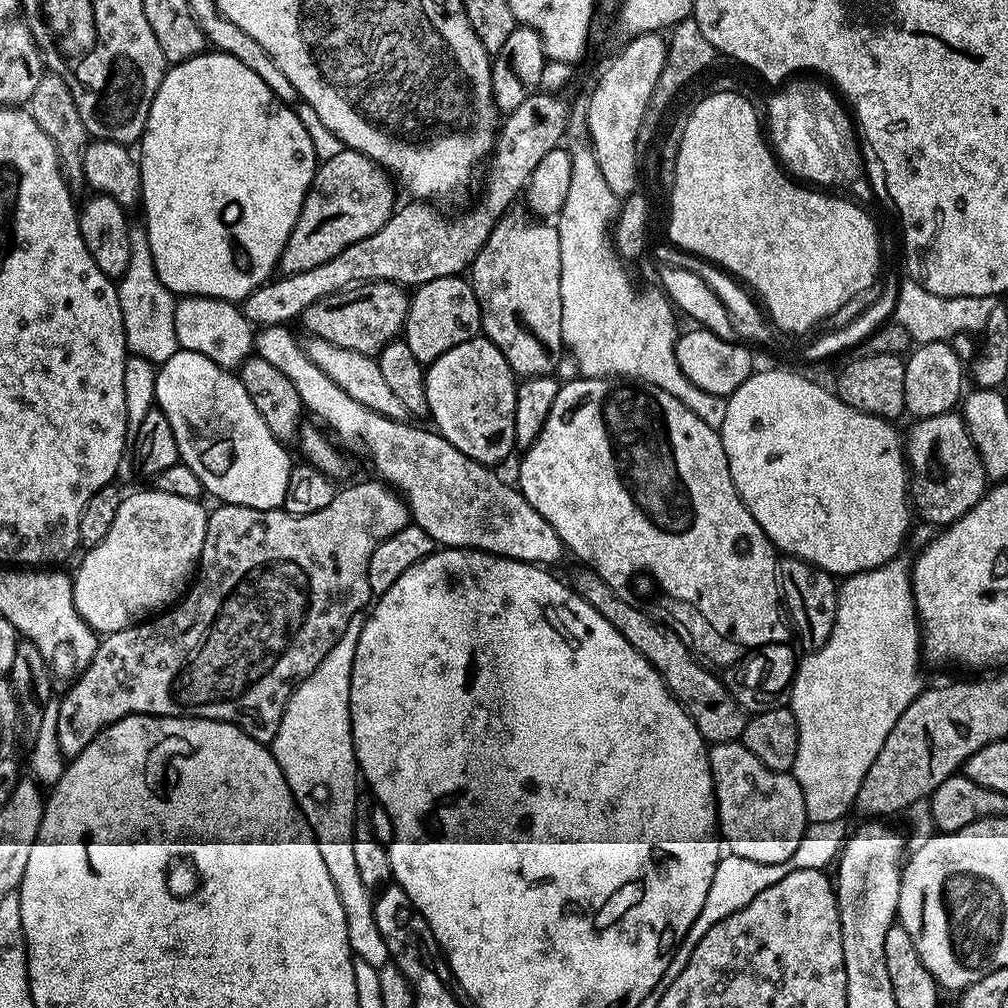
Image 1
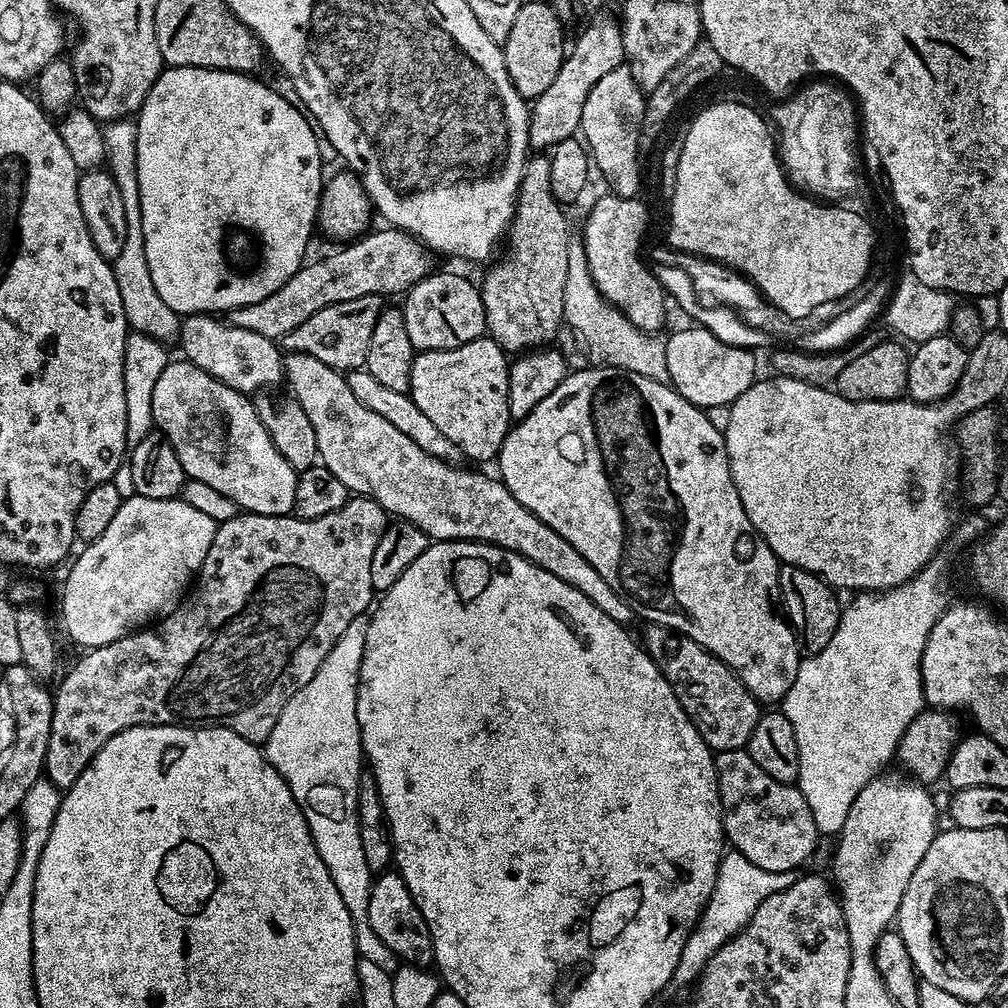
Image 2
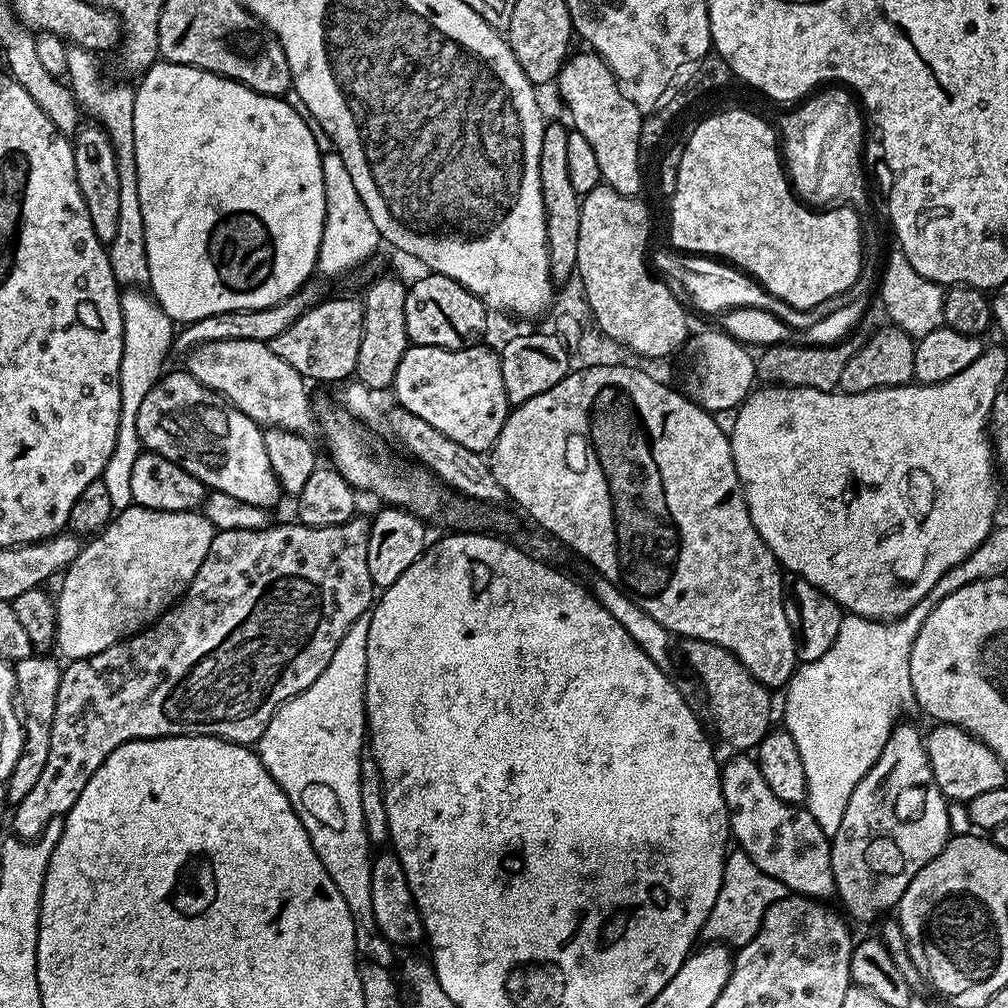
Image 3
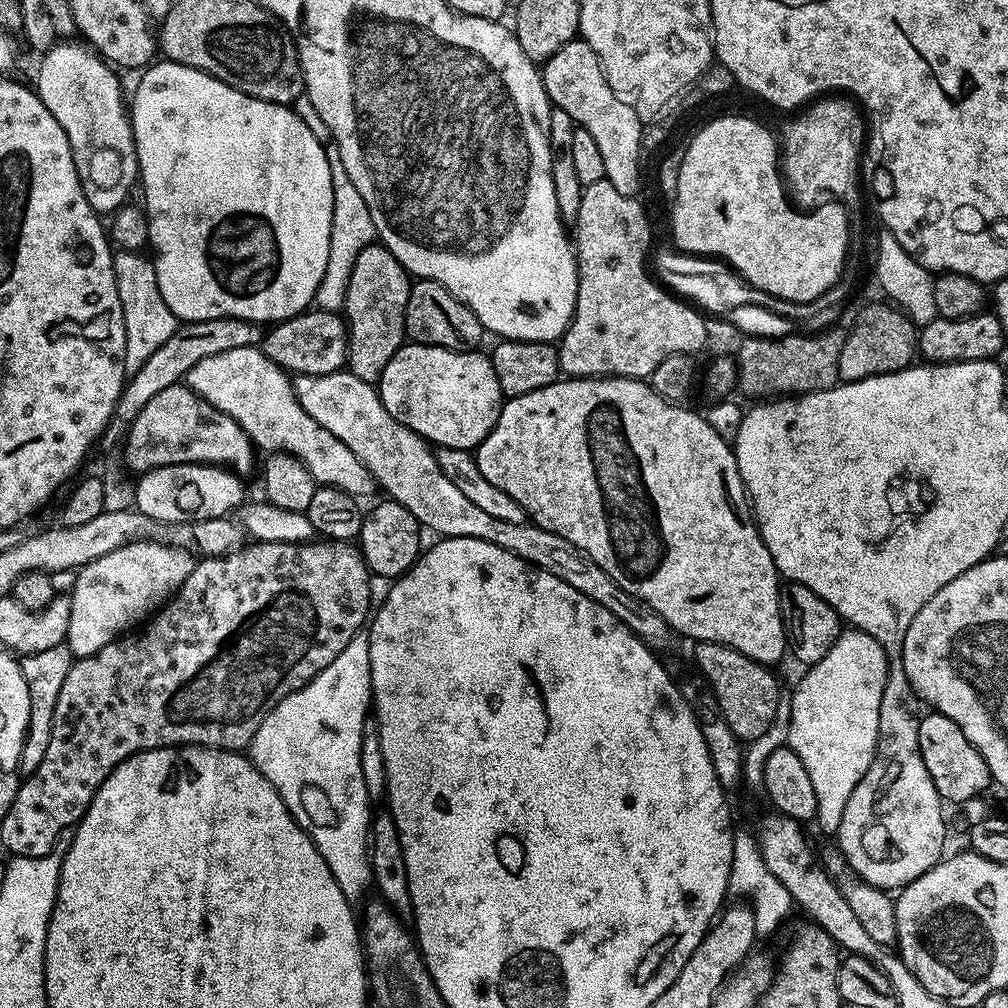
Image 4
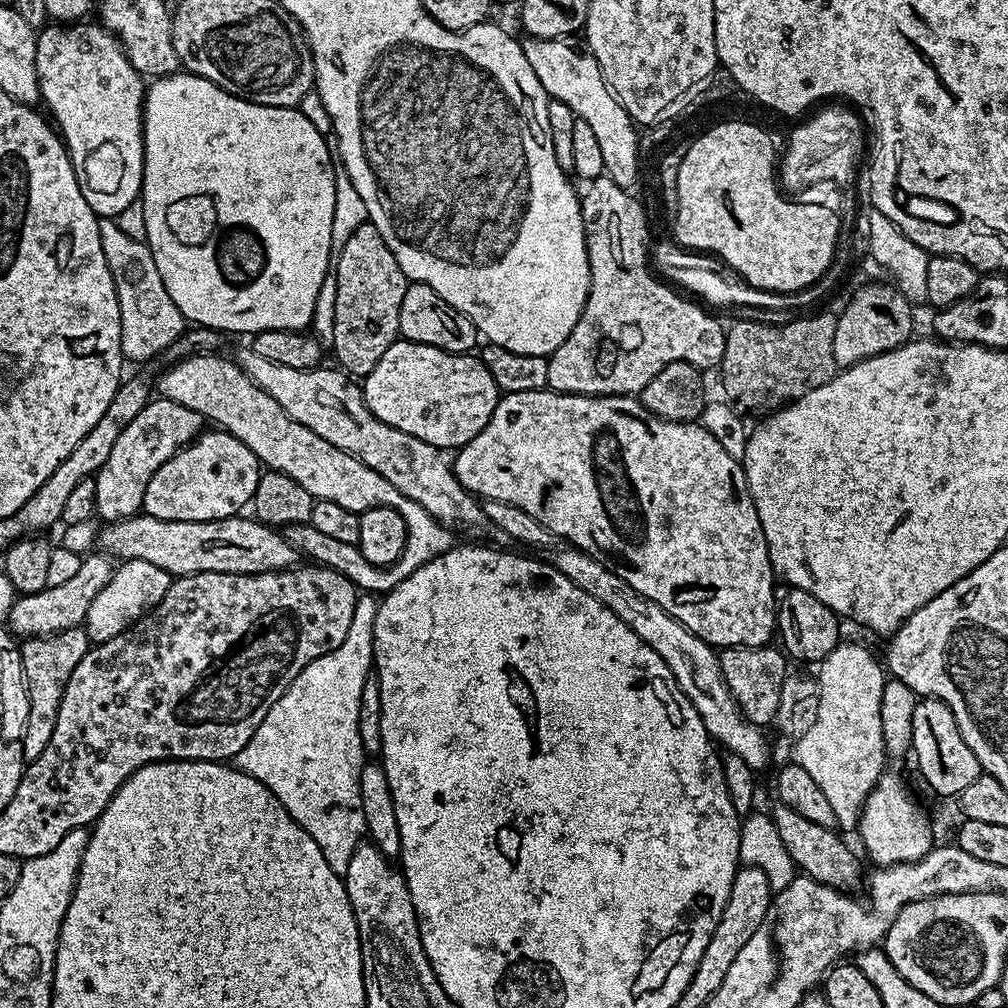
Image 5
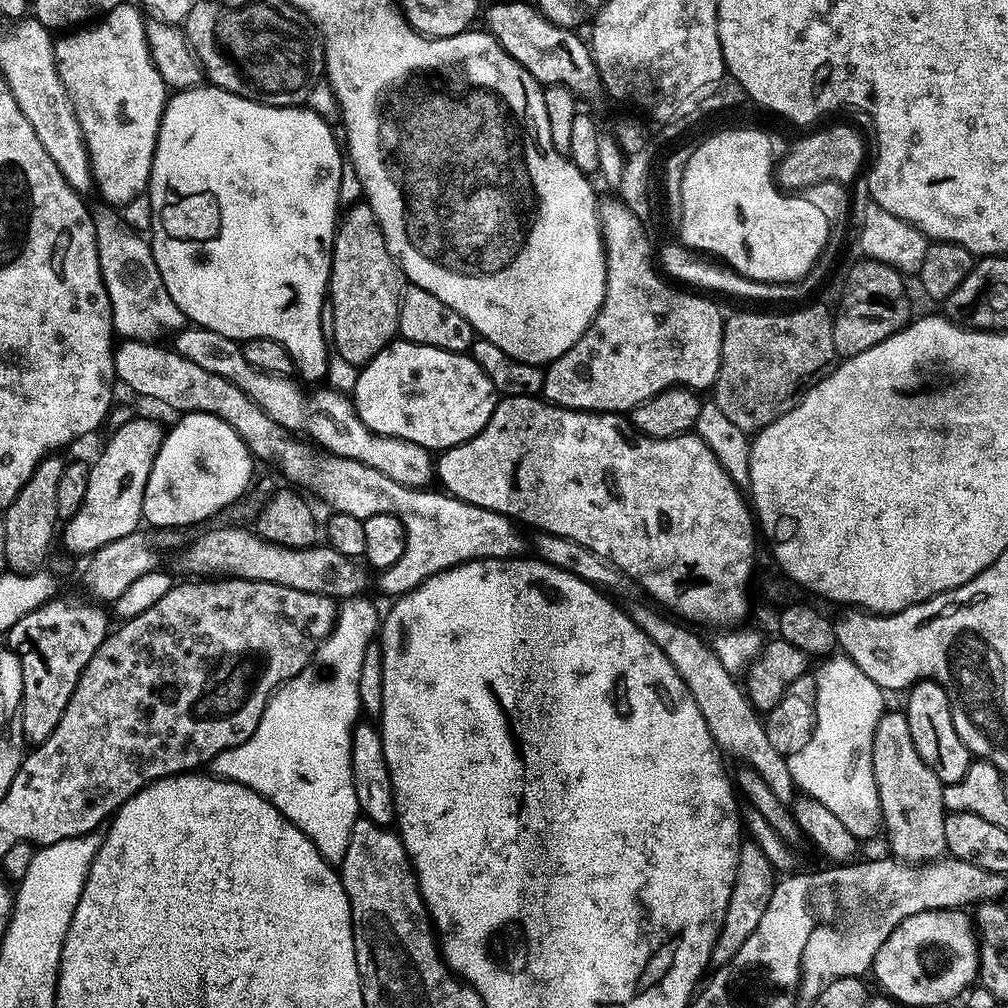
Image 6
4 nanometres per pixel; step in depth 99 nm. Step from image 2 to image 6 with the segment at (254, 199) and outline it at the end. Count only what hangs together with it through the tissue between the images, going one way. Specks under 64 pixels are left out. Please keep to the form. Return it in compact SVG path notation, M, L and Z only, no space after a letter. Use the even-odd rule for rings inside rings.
M215 86L176 90L169 95L160 119L156 149L152 155L152 173L146 189L152 207L150 243L154 261L157 262L162 280L178 308L195 327L214 330L231 340L243 342L250 338L270 338L278 342L290 354L295 371L300 371L301 381L325 379L330 351L330 345L325 342L322 334L322 310L328 294L332 243L338 227L336 208L341 207L339 182L346 163L341 141L336 140L333 129L329 121L314 114L306 106L278 108L275 104L260 104L257 100L247 100Z

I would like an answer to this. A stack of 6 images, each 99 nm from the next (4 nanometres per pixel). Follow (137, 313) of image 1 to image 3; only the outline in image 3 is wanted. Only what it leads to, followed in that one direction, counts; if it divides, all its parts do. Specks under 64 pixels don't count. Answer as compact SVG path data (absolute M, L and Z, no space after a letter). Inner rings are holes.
M68 46L66 50L67 83L72 89L80 111L90 116L111 140L118 167L119 216L118 231L108 244L108 261L119 285L140 288L149 280L149 262L146 258L145 223L142 222L141 202L138 199L138 168L134 153L134 98L135 89L129 84L104 78L101 57L88 48Z

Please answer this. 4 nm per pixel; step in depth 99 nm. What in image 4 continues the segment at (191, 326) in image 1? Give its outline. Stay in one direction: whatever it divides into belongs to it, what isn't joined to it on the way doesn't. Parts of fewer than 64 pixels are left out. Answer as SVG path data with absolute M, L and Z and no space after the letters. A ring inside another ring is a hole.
M259 347L226 350L222 354L202 358L202 362L188 371L186 383L195 396L222 410L222 414L234 418L257 449L264 448L265 453L285 452L301 460L317 485L337 488L357 498L377 491L376 481L366 466L362 466L354 450L350 450L346 442L334 438L330 430L318 426L318 422L314 422L314 418L302 410L292 389L289 373L270 362Z

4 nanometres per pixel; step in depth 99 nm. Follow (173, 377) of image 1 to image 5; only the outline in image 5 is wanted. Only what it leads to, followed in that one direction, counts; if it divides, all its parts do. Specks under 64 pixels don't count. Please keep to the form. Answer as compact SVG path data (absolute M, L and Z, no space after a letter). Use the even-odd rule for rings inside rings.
M163 398L149 399L147 406L122 430L106 466L96 473L96 516L104 522L125 520L144 507L144 495L150 478L180 449L192 443L205 431L206 421L194 410Z

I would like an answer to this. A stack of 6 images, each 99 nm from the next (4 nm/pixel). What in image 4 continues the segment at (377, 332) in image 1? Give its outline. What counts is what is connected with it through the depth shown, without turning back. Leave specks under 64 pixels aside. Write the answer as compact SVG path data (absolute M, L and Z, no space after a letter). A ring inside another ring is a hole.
M309 310L273 323L258 345L278 367L296 376L321 376L339 372L348 363L348 326L340 312Z

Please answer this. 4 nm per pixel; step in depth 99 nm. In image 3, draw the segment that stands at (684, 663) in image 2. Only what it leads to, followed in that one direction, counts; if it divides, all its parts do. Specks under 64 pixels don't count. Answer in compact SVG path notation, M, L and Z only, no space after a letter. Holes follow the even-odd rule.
M685 639L684 656L690 667L696 671L703 699L708 700L708 708L716 719L716 732L732 747L732 750L752 750L762 742L762 738L773 727L772 696L773 693L762 682L758 682L738 662L730 650L705 640Z

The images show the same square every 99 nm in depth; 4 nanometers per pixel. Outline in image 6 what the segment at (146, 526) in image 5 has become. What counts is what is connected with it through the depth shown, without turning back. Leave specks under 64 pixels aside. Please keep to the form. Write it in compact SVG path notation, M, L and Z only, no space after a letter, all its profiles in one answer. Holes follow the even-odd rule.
M251 527L248 528L212 528L205 536L200 536L180 556L180 568L184 572L193 572L196 578L213 577L215 574L224 578L237 580L257 580L258 582L274 582L278 586L290 586L290 590L306 590L306 594L322 594L331 596L339 602L352 596L363 596L369 590L368 576L364 573L365 565L346 554L338 554L338 550L327 546L310 548L287 548L257 536Z

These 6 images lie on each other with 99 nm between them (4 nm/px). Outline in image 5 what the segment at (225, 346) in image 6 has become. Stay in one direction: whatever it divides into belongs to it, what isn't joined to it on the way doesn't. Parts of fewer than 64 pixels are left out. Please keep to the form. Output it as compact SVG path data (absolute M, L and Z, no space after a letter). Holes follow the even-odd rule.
M244 346L240 353L235 353L234 359L240 365L240 369L258 387L266 390L266 394L270 394L270 398L274 398L274 402L278 402L278 406L282 406L282 410L286 410L290 418L294 418L294 422L302 422L302 426L314 430L318 438L326 438L326 442L338 446L338 450L348 452L366 466L378 470L378 474L382 474L386 482L392 483L406 498L418 502L418 506L422 506L422 510L429 512L439 524L444 524L453 530L480 528L486 524L481 501L471 492L467 492L458 482L456 473L452 471L449 457L444 457L447 455L441 449L430 446L430 442L422 442L422 438L402 434L402 430L394 430L394 426L386 426L381 420L374 418L374 414L364 401L361 385L347 372L336 366L294 370L294 366L282 366L278 362L270 362L267 358L262 358L262 354L258 354L250 346Z

